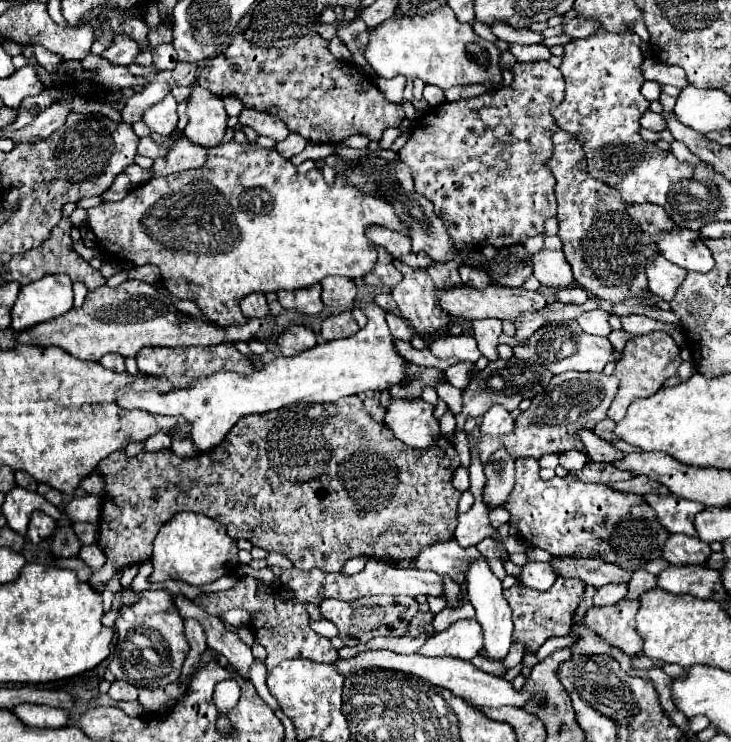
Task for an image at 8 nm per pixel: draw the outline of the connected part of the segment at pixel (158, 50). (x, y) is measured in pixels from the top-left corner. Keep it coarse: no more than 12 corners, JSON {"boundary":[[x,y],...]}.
{"boundary":[[170,44],[152,50],[158,70],[172,70],[178,64]]}

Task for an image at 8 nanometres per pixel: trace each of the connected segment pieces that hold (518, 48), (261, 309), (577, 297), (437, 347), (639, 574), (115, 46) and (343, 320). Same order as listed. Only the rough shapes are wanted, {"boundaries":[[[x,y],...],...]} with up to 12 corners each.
{"boundaries":[[[510,44],[508,48],[522,62],[548,60],[544,44]],[[252,292],[240,300],[242,314],[268,316],[262,292]],[[580,286],[556,290],[554,296],[564,304],[584,304],[586,290]],[[468,334],[440,336],[428,344],[436,358],[476,362],[482,356]],[[636,570],[628,582],[628,600],[636,600],[646,590],[656,588],[656,576]],[[118,34],[102,52],[112,64],[130,64],[140,54],[138,42]],[[352,312],[328,316],[322,322],[322,338],[338,340],[360,328]]]}

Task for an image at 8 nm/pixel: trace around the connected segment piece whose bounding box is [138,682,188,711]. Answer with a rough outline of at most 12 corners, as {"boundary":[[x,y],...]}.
{"boundary":[[188,682],[163,688],[139,688],[138,701],[146,710],[182,698]]}

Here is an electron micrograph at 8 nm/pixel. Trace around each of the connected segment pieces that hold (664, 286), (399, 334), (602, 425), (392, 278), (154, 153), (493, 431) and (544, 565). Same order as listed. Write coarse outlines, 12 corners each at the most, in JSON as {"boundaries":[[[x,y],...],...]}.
{"boundaries":[[[654,254],[646,264],[650,292],[670,302],[686,270]],[[388,314],[388,328],[394,338],[412,340],[414,332],[404,318]],[[610,418],[598,422],[594,432],[602,440],[614,442],[614,422]],[[378,248],[374,270],[364,282],[390,290],[402,280],[394,258]],[[140,138],[138,154],[158,158],[166,154],[152,138]],[[492,406],[480,422],[486,436],[514,430],[514,418],[502,406]],[[526,562],[520,582],[548,590],[556,580],[550,562]]]}

